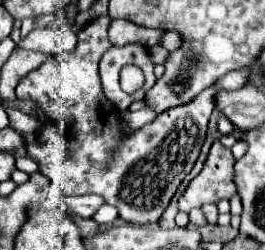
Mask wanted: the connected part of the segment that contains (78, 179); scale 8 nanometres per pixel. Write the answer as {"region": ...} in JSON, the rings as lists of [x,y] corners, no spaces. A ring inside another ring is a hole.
{"region":[[[98,17],[98,19],[96,19],[96,21],[92,21],[92,23],[90,23],[90,25],[86,25],[86,27],[84,27],[84,29],[82,29],[82,31],[80,31],[80,41],[78,41],[78,45],[76,45],[76,49],[74,49],[74,51],[72,51],[72,53],[62,53],[62,55],[54,55],[54,57],[50,57],[50,59],[48,59],[48,61],[46,61],[46,63],[42,63],[42,65],[40,65],[40,67],[38,67],[38,69],[34,69],[34,71],[30,71],[30,73],[28,73],[28,75],[26,75],[26,77],[24,77],[24,79],[20,79],[20,83],[18,83],[18,87],[16,87],[16,97],[18,97],[18,99],[28,99],[28,101],[34,101],[34,103],[36,103],[36,105],[38,105],[38,107],[40,107],[40,111],[42,111],[42,113],[38,113],[38,115],[34,115],[34,117],[36,117],[36,119],[38,119],[38,121],[39,121],[39,123],[42,123],[42,124],[41,124],[41,126],[40,126],[40,127],[39,127],[39,128],[38,128],[38,130],[37,130],[37,134],[38,134],[38,136],[37,136],[37,139],[38,139],[38,141],[39,141],[39,142],[40,142],[40,143],[39,143],[39,144],[36,144],[36,145],[28,145],[28,144],[26,144],[26,151],[27,151],[27,154],[28,154],[28,155],[33,155],[33,158],[34,158],[34,160],[35,160],[35,161],[36,161],[36,162],[37,162],[37,163],[38,163],[38,164],[39,164],[39,167],[40,167],[40,171],[38,171],[38,172],[36,172],[36,173],[42,173],[42,175],[44,175],[44,177],[46,177],[46,179],[48,179],[48,181],[50,181],[50,185],[49,185],[49,189],[48,189],[48,195],[46,195],[46,199],[45,199],[45,200],[44,200],[44,201],[43,201],[43,202],[39,202],[39,203],[38,203],[38,205],[37,205],[37,204],[35,204],[35,205],[36,205],[36,206],[39,206],[39,207],[38,207],[38,208],[37,208],[37,207],[36,207],[36,208],[34,208],[34,207],[35,207],[35,205],[34,205],[34,206],[33,206],[33,205],[32,205],[32,208],[29,208],[29,210],[28,210],[28,211],[30,211],[30,209],[46,209],[46,211],[62,211],[62,193],[63,193],[63,195],[64,195],[64,196],[73,196],[73,197],[82,197],[82,195],[86,195],[86,193],[96,193],[96,195],[100,195],[100,197],[104,197],[104,201],[105,201],[105,203],[110,203],[110,205],[114,205],[114,207],[116,207],[116,209],[118,209],[118,215],[120,215],[120,219],[124,219],[124,221],[126,221],[126,223],[138,223],[138,225],[146,225],[146,223],[156,223],[156,221],[160,221],[160,217],[162,217],[162,213],[164,213],[164,211],[166,211],[166,207],[168,207],[168,203],[170,203],[170,199],[172,199],[172,195],[174,195],[174,193],[176,193],[176,189],[178,189],[178,187],[180,187],[180,183],[182,183],[182,179],[184,179],[184,177],[186,177],[186,175],[188,175],[188,173],[190,173],[190,171],[192,171],[192,167],[194,167],[194,163],[196,163],[196,159],[198,159],[198,155],[200,155],[200,149],[202,149],[202,143],[204,143],[204,135],[206,135],[206,125],[208,125],[208,119],[210,119],[210,113],[212,113],[212,109],[214,109],[214,101],[216,101],[216,95],[218,95],[218,93],[220,93],[220,91],[222,91],[222,89],[224,89],[224,91],[234,91],[234,89],[240,89],[240,87],[242,87],[242,85],[244,85],[244,83],[246,83],[246,77],[248,77],[248,69],[240,69],[240,71],[232,71],[232,73],[226,73],[226,75],[224,75],[224,77],[222,77],[222,79],[220,79],[220,81],[216,81],[216,83],[214,83],[214,85],[210,85],[210,87],[208,87],[208,89],[204,89],[204,91],[202,91],[202,93],[200,93],[200,95],[196,95],[196,97],[194,97],[194,99],[192,99],[192,101],[190,101],[190,103],[184,103],[184,105],[178,105],[178,107],[170,107],[170,109],[166,109],[166,111],[162,111],[162,113],[160,113],[160,115],[158,115],[158,117],[156,117],[156,119],[154,119],[154,121],[152,121],[152,123],[148,123],[148,125],[144,125],[144,127],[140,127],[140,129],[136,129],[136,131],[130,131],[130,129],[128,129],[128,125],[126,125],[126,123],[124,123],[124,121],[122,121],[122,119],[120,119],[120,113],[118,113],[118,109],[116,109],[116,107],[114,107],[114,103],[110,103],[110,101],[108,101],[108,99],[106,99],[106,95],[104,95],[104,91],[102,91],[102,87],[100,87],[100,75],[98,75],[98,61],[100,61],[100,59],[102,59],[102,55],[104,55],[104,53],[106,53],[106,51],[108,51],[108,49],[110,49],[110,47],[112,47],[112,43],[110,43],[110,39],[108,39],[108,25],[110,25],[110,17]],[[52,186],[54,186],[54,187],[57,187],[57,188],[60,188],[60,189],[61,189],[61,191],[62,191],[62,193],[59,193],[59,192],[58,192],[58,200],[55,200],[55,199],[53,199],[53,198],[52,198],[52,197],[51,197],[51,196],[52,196],[52,195],[51,195],[51,191],[52,191]]]}

